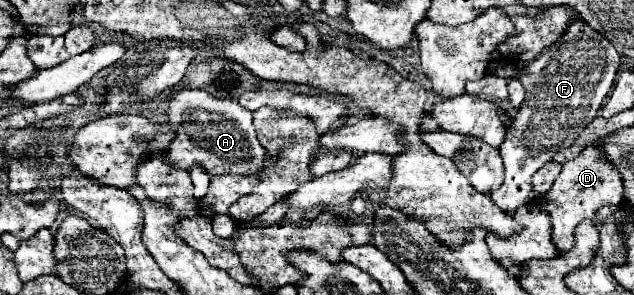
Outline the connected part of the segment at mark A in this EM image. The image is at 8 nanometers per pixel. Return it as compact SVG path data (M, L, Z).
M204 89L176 91L166 109L166 121L174 133L166 161L172 167L190 171L194 165L202 167L210 177L214 175L256 175L264 167L266 149L258 143L252 125L252 113L240 107L238 101L216 99Z

